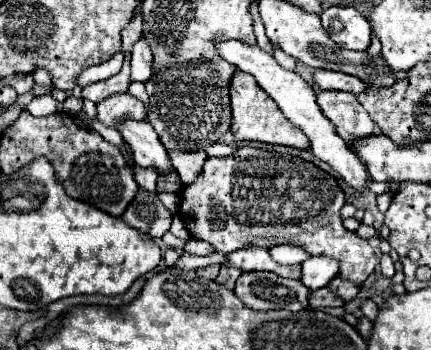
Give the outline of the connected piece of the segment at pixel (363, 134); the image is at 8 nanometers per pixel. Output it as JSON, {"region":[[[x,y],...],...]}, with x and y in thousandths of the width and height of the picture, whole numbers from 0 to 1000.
{"region":[[[749,257],[735,274],[735,297],[749,314],[749,326],[773,349],[782,383],[810,417],[865,383],[865,343],[847,320],[847,309],[828,291],[824,269],[787,257]]]}

